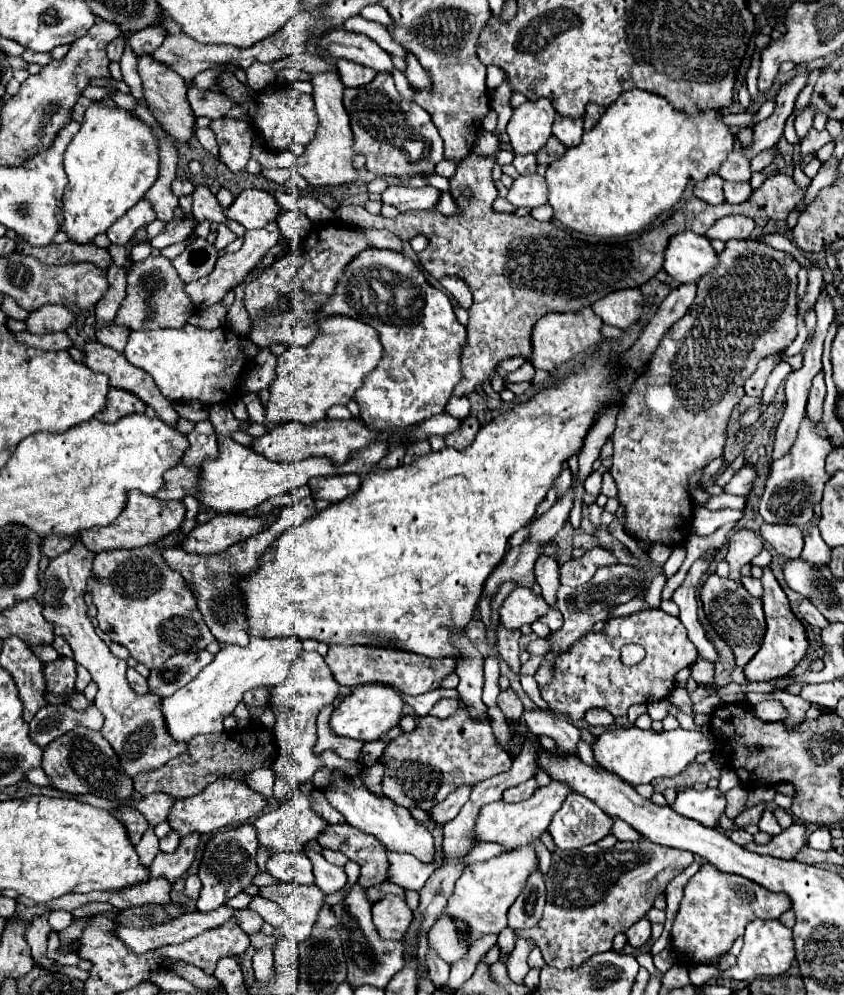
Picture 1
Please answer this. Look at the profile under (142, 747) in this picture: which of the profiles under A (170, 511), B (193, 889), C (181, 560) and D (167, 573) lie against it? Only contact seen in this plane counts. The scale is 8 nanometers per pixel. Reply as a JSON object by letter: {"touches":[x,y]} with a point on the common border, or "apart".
{"A":{"touches":[86,546]},"B":"apart","C":"apart","D":{"touches":[90,573]}}

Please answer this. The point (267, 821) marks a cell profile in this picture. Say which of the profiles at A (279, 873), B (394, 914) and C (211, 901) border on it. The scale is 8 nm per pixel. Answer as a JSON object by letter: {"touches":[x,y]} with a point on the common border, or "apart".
{"A":{"touches":[285,852]},"B":"apart","C":{"touches":[256,834]}}

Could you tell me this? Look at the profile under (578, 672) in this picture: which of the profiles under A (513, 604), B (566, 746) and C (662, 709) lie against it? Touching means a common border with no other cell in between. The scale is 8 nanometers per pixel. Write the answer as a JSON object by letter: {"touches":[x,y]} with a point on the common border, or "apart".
{"A":"apart","B":{"touches":[561,716]},"C":{"touches":[657,700]}}

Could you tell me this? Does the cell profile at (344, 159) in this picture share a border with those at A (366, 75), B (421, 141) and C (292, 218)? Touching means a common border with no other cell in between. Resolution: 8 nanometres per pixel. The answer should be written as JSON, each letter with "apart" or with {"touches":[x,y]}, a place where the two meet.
{"A":{"touches":[338,76]},"B":{"touches":[349,121]},"C":"apart"}

